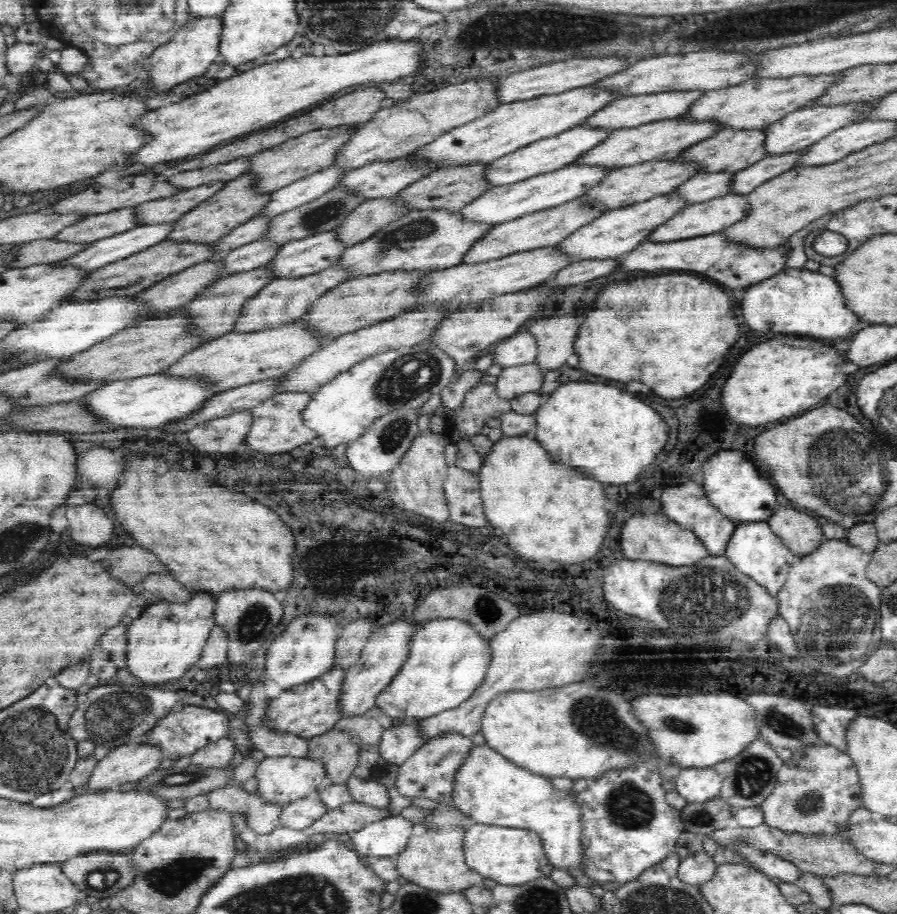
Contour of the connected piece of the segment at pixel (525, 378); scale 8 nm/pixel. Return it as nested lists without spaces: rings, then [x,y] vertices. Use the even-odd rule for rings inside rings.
[[[535,362],[504,368],[494,384],[497,396],[509,400],[524,392],[538,391],[543,374]]]

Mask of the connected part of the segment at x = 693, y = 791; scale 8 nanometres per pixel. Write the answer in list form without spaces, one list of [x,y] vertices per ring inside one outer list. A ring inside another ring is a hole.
[[[713,767],[681,768],[676,791],[688,802],[702,802],[720,795],[722,778]]]

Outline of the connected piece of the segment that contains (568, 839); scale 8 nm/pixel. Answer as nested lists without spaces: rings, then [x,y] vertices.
[[[488,743],[473,745],[452,773],[450,803],[479,824],[534,830],[542,836],[544,851],[554,868],[580,868],[580,811],[572,794],[557,790],[548,778],[517,766]]]

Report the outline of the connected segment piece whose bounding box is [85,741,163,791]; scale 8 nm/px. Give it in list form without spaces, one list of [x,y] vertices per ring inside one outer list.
[[[140,744],[113,748],[100,760],[85,783],[88,791],[119,788],[122,784],[140,782],[162,762],[160,753]]]

